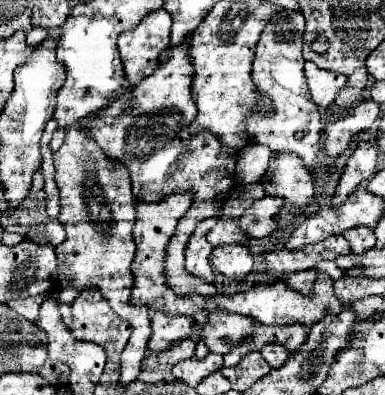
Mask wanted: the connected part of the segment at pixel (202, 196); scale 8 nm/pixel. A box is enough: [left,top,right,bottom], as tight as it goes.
[83,36,237,294]

